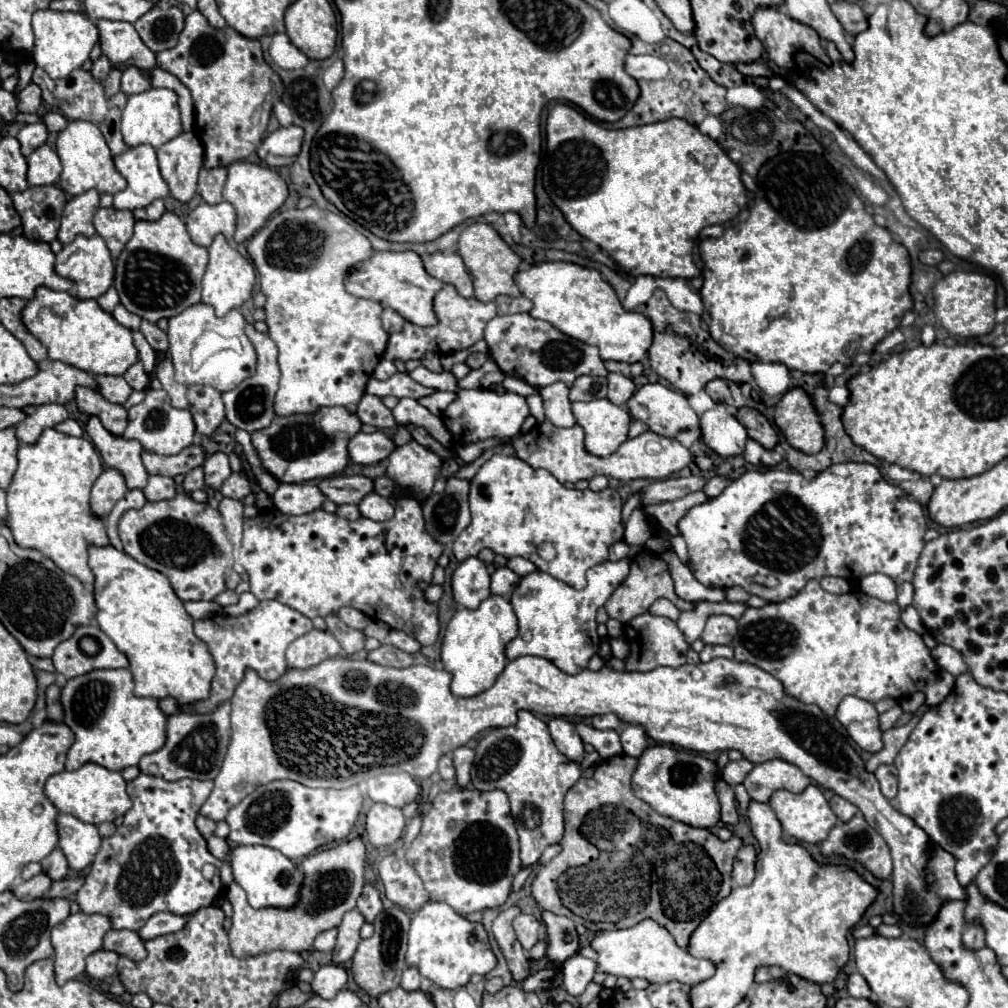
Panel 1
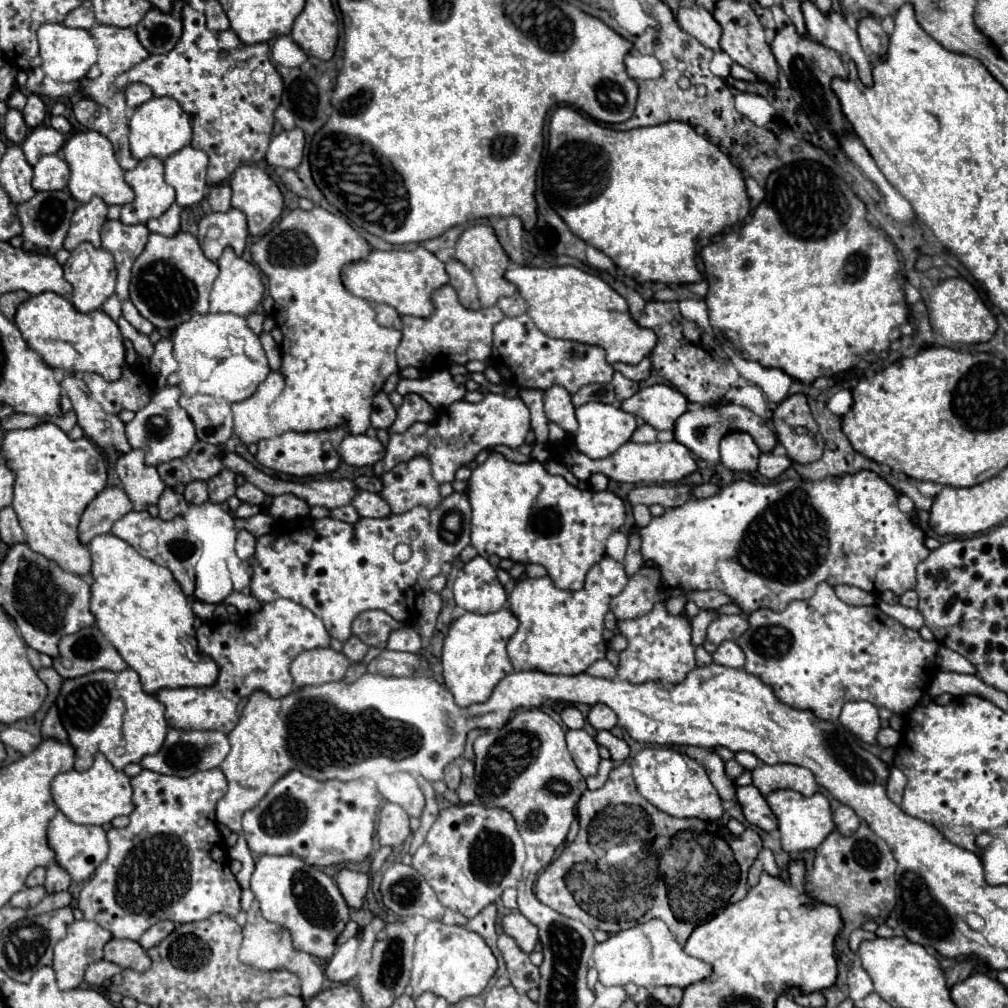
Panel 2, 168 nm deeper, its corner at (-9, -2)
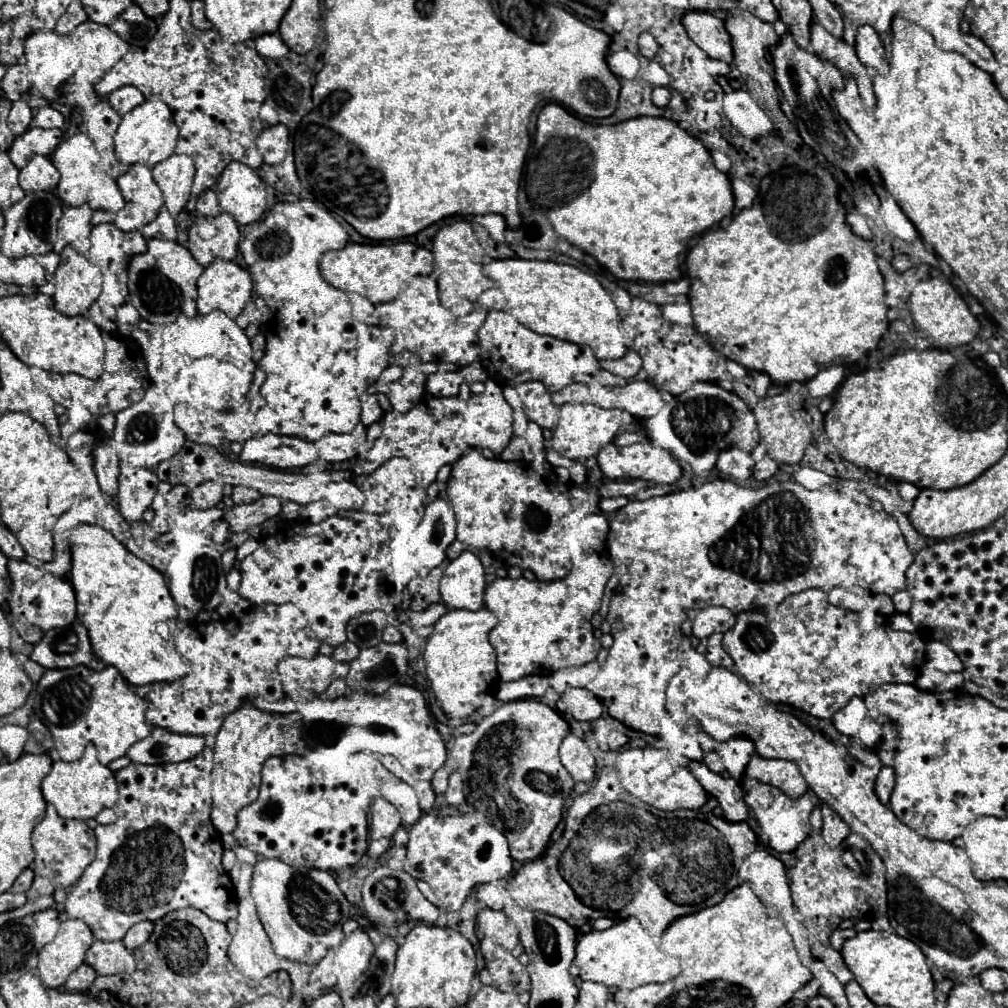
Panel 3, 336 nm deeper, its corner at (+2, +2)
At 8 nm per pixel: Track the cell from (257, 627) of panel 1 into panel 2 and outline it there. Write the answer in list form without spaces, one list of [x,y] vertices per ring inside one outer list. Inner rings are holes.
[[[277,598],[243,622],[209,622],[197,628],[199,652],[211,656],[219,666],[219,680],[213,688],[175,688],[161,690],[165,704],[165,720],[169,728],[209,728],[229,734],[237,726],[237,704],[253,690],[265,690],[273,698],[281,698],[293,690],[289,666],[293,658],[311,648],[329,646],[329,632],[323,622],[301,604]]]

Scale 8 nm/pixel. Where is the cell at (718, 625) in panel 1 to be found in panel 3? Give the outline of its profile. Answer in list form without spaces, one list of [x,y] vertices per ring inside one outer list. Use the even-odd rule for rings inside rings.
[[[708,606],[704,610],[698,612],[698,616],[694,618],[694,630],[692,634],[696,638],[708,638],[714,632],[726,632],[736,624],[736,614],[730,612],[724,606]]]

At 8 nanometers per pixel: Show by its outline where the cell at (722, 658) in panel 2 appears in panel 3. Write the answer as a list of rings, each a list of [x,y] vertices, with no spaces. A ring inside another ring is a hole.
[[[712,634],[708,638],[708,654],[706,654],[708,662],[712,666],[724,666],[724,668],[734,668],[734,662],[732,658],[724,652],[724,646],[722,646],[722,634]]]

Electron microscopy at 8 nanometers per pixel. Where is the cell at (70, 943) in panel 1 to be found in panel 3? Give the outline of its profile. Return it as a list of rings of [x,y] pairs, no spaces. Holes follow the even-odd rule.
[[[66,918],[60,924],[58,936],[40,952],[38,972],[42,982],[50,988],[64,986],[66,978],[84,962],[92,942],[94,934],[82,920]]]

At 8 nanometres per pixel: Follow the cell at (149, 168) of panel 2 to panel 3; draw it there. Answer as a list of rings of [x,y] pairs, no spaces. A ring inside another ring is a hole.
[[[144,162],[132,164],[122,176],[116,178],[116,184],[126,198],[126,206],[114,220],[120,230],[140,230],[144,224],[154,220],[164,206],[162,190],[150,172],[150,166]]]

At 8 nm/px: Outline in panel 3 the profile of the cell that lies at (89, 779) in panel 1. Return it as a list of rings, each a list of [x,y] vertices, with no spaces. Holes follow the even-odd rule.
[[[88,744],[84,758],[76,762],[54,760],[50,774],[42,780],[42,796],[46,802],[54,804],[62,818],[78,818],[88,820],[94,818],[104,808],[114,808],[118,802],[118,782],[114,772],[100,764],[96,758],[96,746]]]

